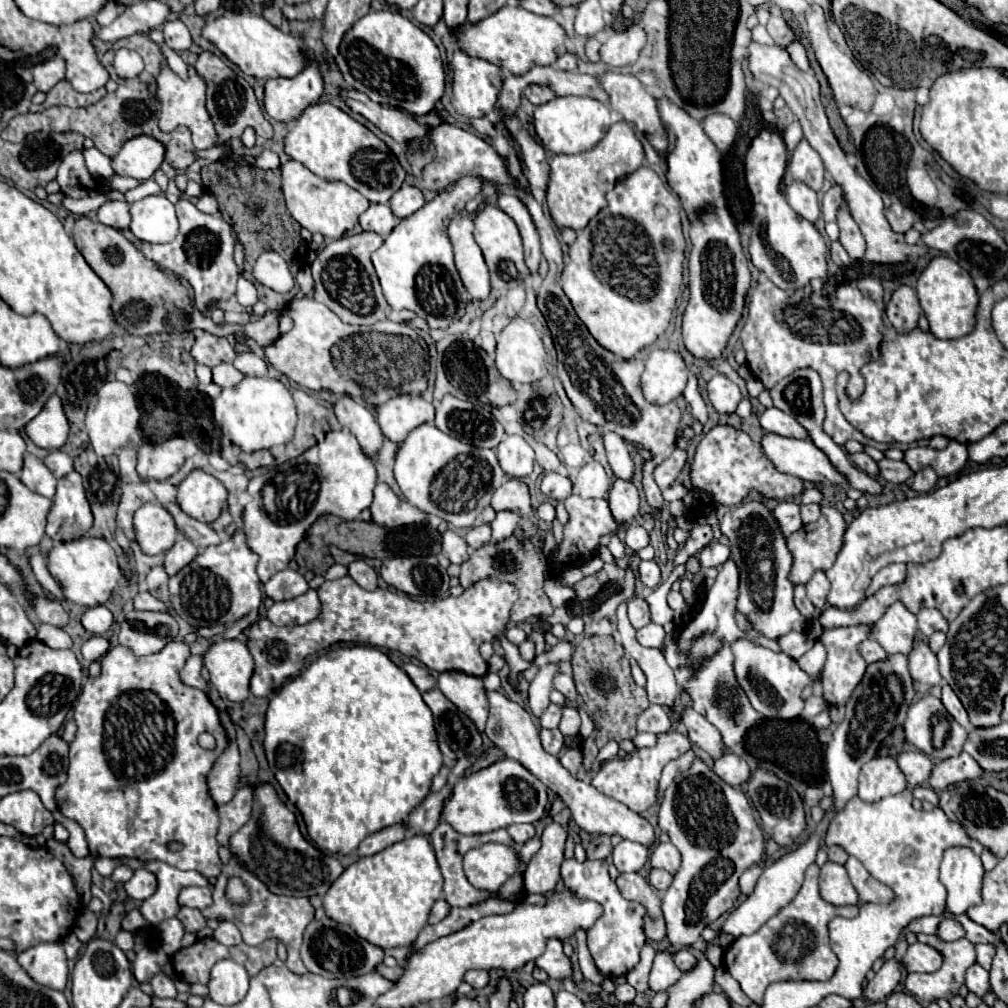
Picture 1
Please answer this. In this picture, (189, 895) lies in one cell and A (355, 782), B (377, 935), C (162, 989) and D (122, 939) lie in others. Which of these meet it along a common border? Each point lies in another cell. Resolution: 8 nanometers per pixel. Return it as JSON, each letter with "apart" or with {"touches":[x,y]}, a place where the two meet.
{"A":"apart","B":"apart","C":"apart","D":"apart"}

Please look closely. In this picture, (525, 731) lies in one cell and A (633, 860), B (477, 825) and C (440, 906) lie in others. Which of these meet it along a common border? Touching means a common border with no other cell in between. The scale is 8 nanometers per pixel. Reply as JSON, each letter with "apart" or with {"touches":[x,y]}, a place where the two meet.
{"A":{"touches":[636,841]},"B":{"touches":[527,770]},"C":"apart"}

